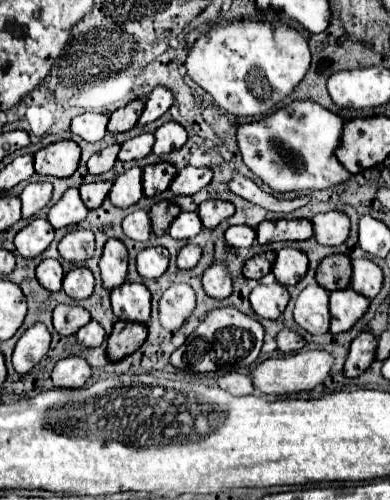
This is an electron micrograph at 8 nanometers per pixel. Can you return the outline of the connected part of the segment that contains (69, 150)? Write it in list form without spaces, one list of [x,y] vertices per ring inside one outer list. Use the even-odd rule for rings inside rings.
[[[73,140],[53,142],[35,154],[35,172],[57,178],[69,178],[79,168],[79,158],[81,148]]]

